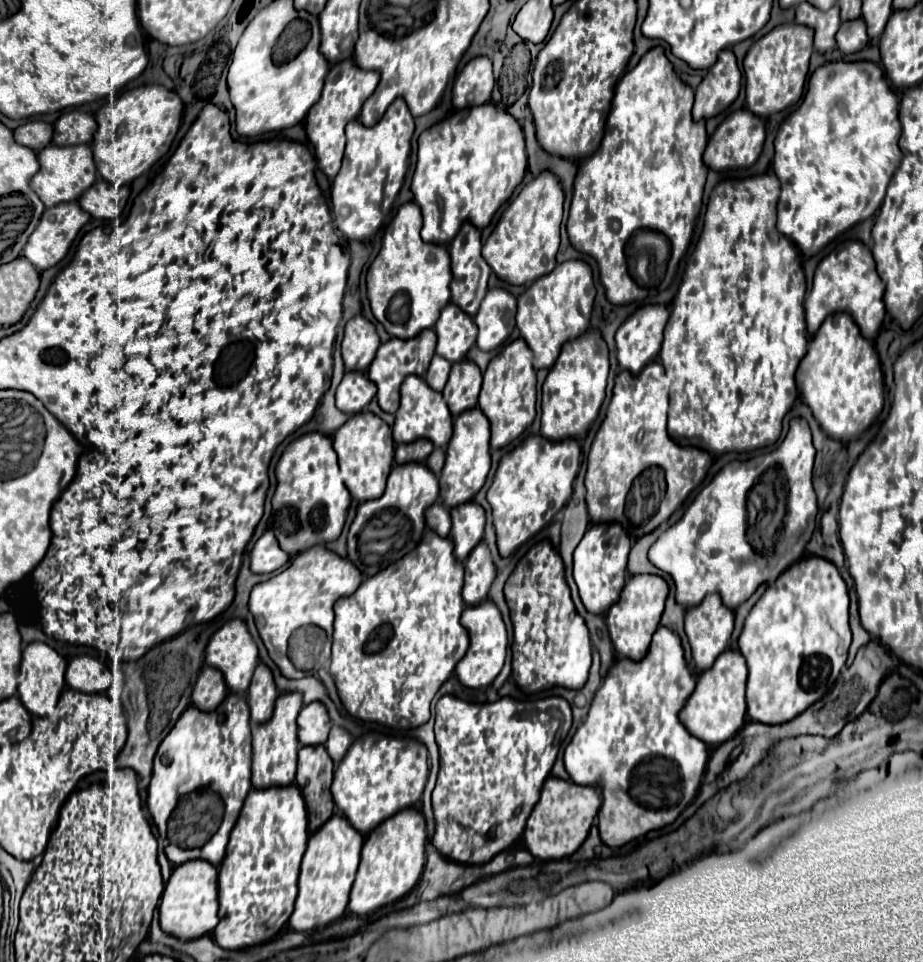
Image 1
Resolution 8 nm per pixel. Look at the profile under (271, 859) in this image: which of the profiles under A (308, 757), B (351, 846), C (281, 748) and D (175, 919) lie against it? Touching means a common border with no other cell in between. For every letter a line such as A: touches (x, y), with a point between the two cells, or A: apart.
A: touches (305, 806)
B: touches (298, 879)
C: touches (273, 786)
D: touches (218, 901)

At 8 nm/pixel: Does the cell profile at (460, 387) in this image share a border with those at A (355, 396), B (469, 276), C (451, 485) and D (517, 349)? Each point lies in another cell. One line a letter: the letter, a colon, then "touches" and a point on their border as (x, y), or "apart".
A: apart
B: apart
C: touches (465, 410)
D: touches (480, 388)

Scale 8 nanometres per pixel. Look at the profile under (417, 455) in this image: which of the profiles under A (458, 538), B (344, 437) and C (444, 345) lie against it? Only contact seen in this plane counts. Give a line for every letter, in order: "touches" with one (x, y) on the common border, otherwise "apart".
A: apart
B: touches (394, 453)
C: apart

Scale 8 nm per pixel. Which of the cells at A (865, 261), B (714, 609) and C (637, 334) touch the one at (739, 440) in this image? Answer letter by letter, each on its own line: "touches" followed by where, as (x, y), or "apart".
A: touches (804, 316)
B: apart
C: touches (662, 334)

